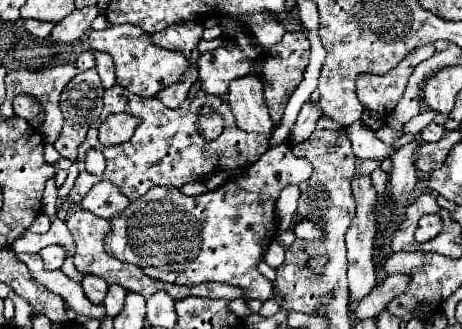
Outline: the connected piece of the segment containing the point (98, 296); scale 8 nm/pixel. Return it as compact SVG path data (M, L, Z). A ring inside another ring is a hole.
M87 274L87 276L83 278L81 286L83 286L87 298L89 298L93 304L101 304L101 302L105 300L105 296L107 296L107 282L105 282L103 278L99 278L99 276Z

